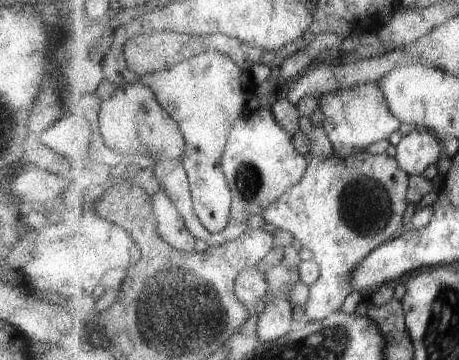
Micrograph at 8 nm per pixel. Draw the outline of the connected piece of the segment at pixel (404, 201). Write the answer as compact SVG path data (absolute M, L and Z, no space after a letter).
M367 151L353 157L333 156L329 159L314 158L306 176L281 196L263 216L266 223L272 223L277 230L292 233L306 249L309 249L321 266L322 276L311 286L311 297L307 301L305 324L313 323L343 309L347 298L353 293L351 275L354 270L376 249L393 240L405 223L405 213L410 204L409 191L411 174L407 173L396 157L383 154L372 155Z

